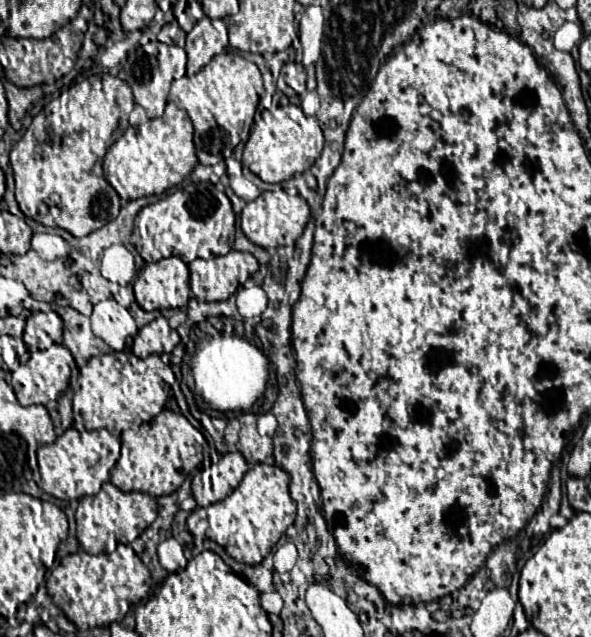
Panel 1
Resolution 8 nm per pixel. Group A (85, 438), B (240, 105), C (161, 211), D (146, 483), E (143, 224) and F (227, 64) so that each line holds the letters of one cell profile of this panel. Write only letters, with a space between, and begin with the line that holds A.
A
B F
C E
D

